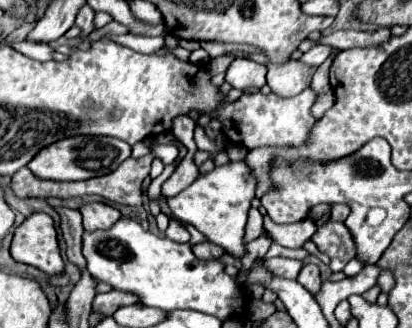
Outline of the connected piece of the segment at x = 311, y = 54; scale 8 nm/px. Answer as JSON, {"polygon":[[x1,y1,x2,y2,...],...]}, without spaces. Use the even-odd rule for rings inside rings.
{"polygon":[[315,45,313,49,309,49,307,53,301,55,301,61,307,63,307,65,313,65,313,67,319,67,331,53,331,47,329,45]]}

